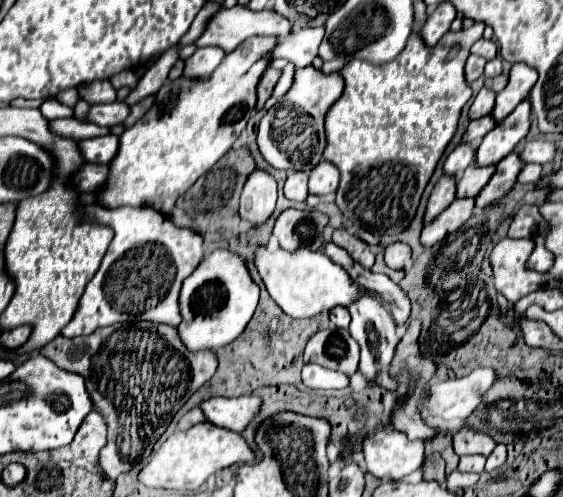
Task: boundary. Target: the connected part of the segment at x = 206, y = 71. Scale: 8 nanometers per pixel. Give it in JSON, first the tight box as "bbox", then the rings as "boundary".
{"bbox":[184,47,226,79],"boundary":[[[216,47],[196,49],[196,53],[190,59],[186,59],[184,77],[188,77],[188,79],[208,79],[214,73],[214,69],[220,65],[224,55],[226,53],[222,49],[216,49]]]}

